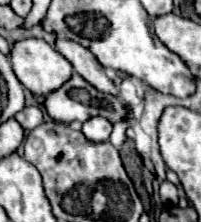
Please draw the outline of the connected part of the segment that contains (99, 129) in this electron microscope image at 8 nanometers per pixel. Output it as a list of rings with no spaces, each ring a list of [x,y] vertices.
[[[94,116],[94,118],[90,118],[90,120],[84,122],[82,132],[84,132],[84,136],[88,138],[88,142],[94,142],[94,144],[98,144],[98,142],[108,142],[108,136],[110,136],[110,132],[112,132],[112,124],[106,122],[106,118]]]

